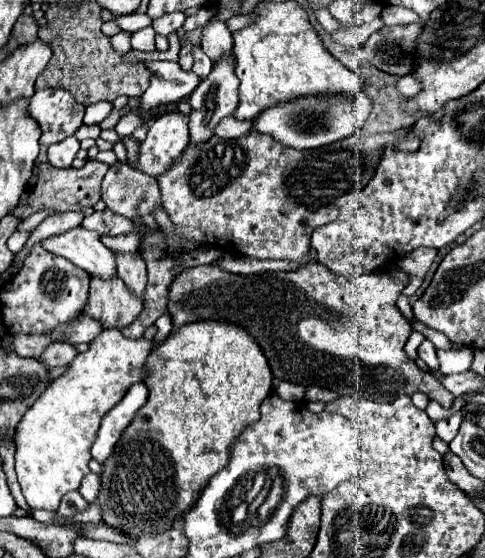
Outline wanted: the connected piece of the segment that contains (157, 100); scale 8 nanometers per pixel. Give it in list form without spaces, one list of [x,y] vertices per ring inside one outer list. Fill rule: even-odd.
[[[146,61],[148,70],[152,70],[152,80],[148,90],[140,96],[140,106],[150,110],[160,104],[178,102],[184,96],[190,96],[200,84],[200,78],[192,72],[184,72],[178,62]]]

